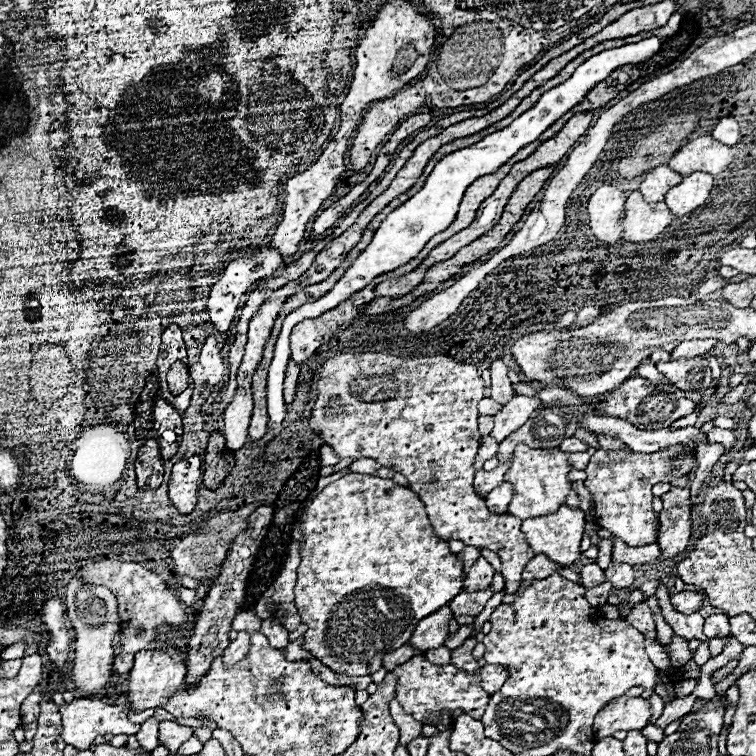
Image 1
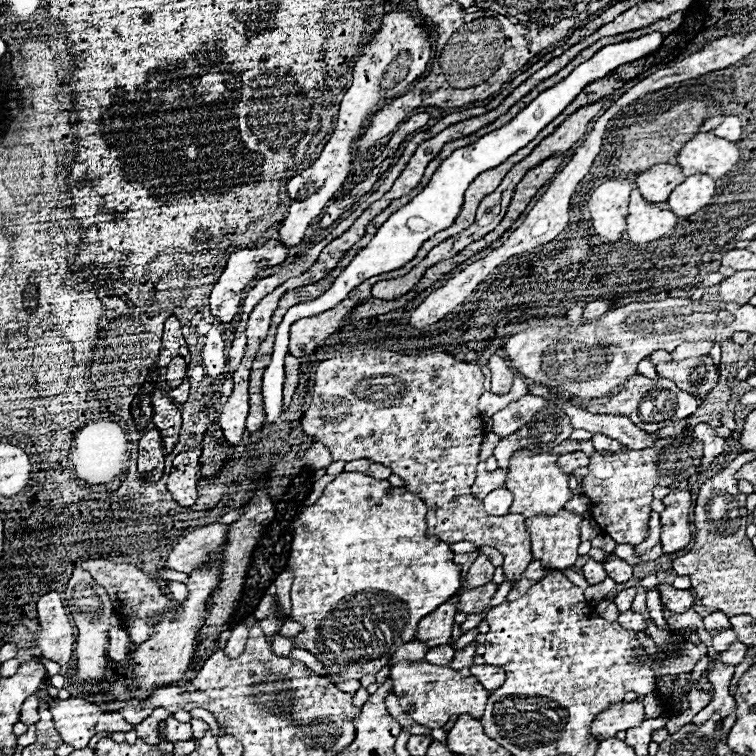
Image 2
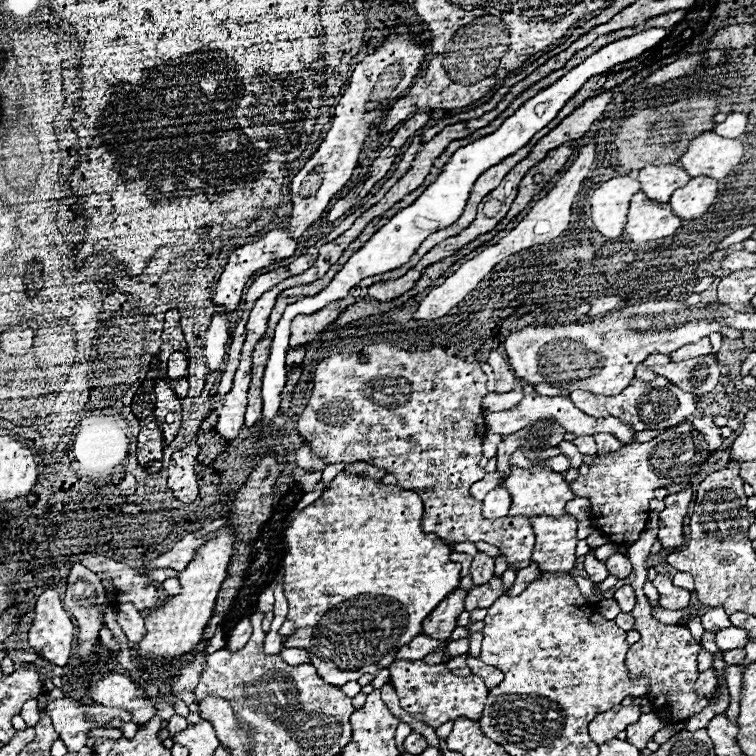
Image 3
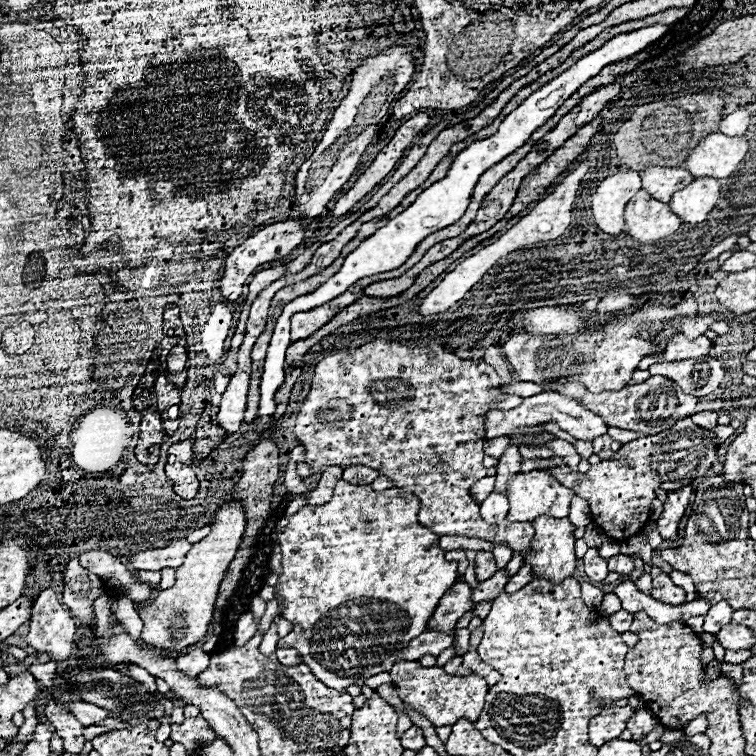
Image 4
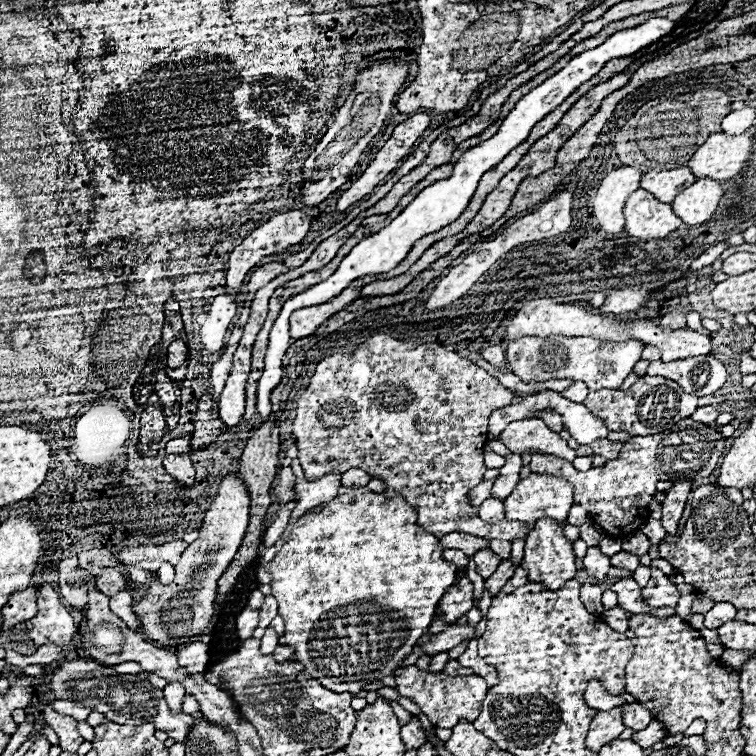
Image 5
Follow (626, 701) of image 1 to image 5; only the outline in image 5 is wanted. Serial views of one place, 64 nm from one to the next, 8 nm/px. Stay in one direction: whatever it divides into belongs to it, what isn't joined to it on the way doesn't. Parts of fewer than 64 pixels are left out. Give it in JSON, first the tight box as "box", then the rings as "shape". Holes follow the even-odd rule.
{"box":[586,708,626,752],"shape":[[[614,708],[610,712],[598,712],[592,722],[586,736],[586,748],[592,752],[598,752],[604,744],[610,740],[616,740],[626,726],[622,724],[622,710]]]}

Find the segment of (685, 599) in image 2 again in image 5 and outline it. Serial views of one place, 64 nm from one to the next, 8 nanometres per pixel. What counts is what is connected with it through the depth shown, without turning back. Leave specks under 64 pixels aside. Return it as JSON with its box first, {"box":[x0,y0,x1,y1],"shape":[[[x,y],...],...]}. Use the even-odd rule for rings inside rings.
{"box":[642,568,678,608],"shape":[[[652,568],[652,578],[648,580],[648,584],[642,588],[642,598],[648,606],[654,608],[662,608],[662,606],[676,606],[678,602],[678,590],[676,586],[670,582],[670,578],[662,572]]]}

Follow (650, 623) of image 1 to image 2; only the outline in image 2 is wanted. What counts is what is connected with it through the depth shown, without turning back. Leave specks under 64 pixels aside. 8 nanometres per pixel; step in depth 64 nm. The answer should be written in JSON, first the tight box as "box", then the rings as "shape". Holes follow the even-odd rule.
{"box":[618,610,646,630],"shape":[[[628,610],[618,616],[618,624],[626,630],[642,630],[646,626],[646,620],[640,614],[636,614],[634,610]]]}

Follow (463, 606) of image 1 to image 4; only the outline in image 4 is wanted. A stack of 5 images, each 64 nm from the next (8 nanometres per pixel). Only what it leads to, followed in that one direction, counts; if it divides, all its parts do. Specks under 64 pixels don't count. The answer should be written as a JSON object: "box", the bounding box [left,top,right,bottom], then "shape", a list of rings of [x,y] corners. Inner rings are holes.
{"box":[472,568,508,604],"shape":[[[502,568],[492,578],[480,582],[480,586],[472,590],[472,602],[478,604],[478,602],[484,602],[484,600],[488,600],[488,602],[494,600],[502,592],[506,582],[508,582],[508,574],[506,574],[506,568]]]}

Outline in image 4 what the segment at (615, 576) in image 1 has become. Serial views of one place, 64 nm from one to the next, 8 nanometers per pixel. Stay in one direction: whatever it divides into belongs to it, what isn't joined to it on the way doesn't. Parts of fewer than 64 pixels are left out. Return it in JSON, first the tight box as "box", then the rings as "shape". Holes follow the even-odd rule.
{"box":[608,554,634,576],"shape":[[[616,554],[608,560],[608,568],[614,572],[620,572],[622,576],[628,576],[634,570],[634,558],[626,554]]]}

